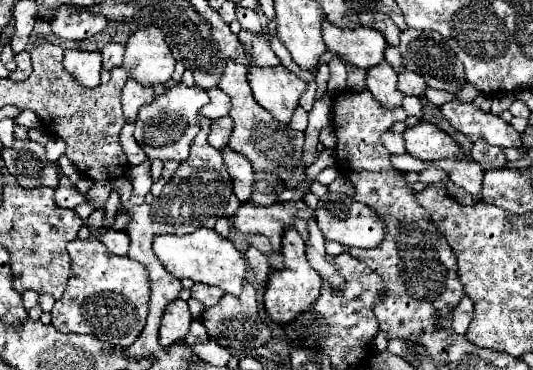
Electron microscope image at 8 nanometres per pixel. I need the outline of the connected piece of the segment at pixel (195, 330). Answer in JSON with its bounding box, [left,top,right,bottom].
[184,320,210,344]

